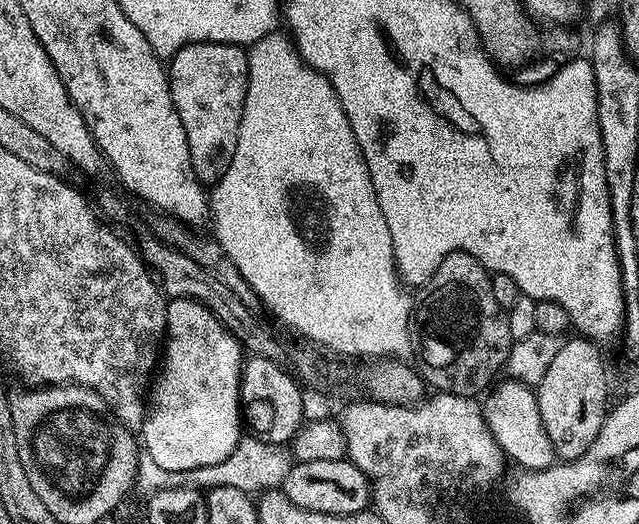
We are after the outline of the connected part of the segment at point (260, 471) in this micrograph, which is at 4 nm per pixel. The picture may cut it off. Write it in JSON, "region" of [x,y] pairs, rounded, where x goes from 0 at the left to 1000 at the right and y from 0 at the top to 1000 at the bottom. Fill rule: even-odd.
{"region":[[[394,830],[376,832],[365,865],[340,887],[316,889],[313,895],[290,895],[286,899],[258,897],[246,887],[239,872],[222,863],[218,872],[218,901],[228,906],[235,935],[252,931],[308,931],[326,937],[333,931],[377,933],[379,939],[396,945],[415,935],[441,927],[446,910],[460,891],[462,876],[457,863],[441,847],[415,844]]]}

